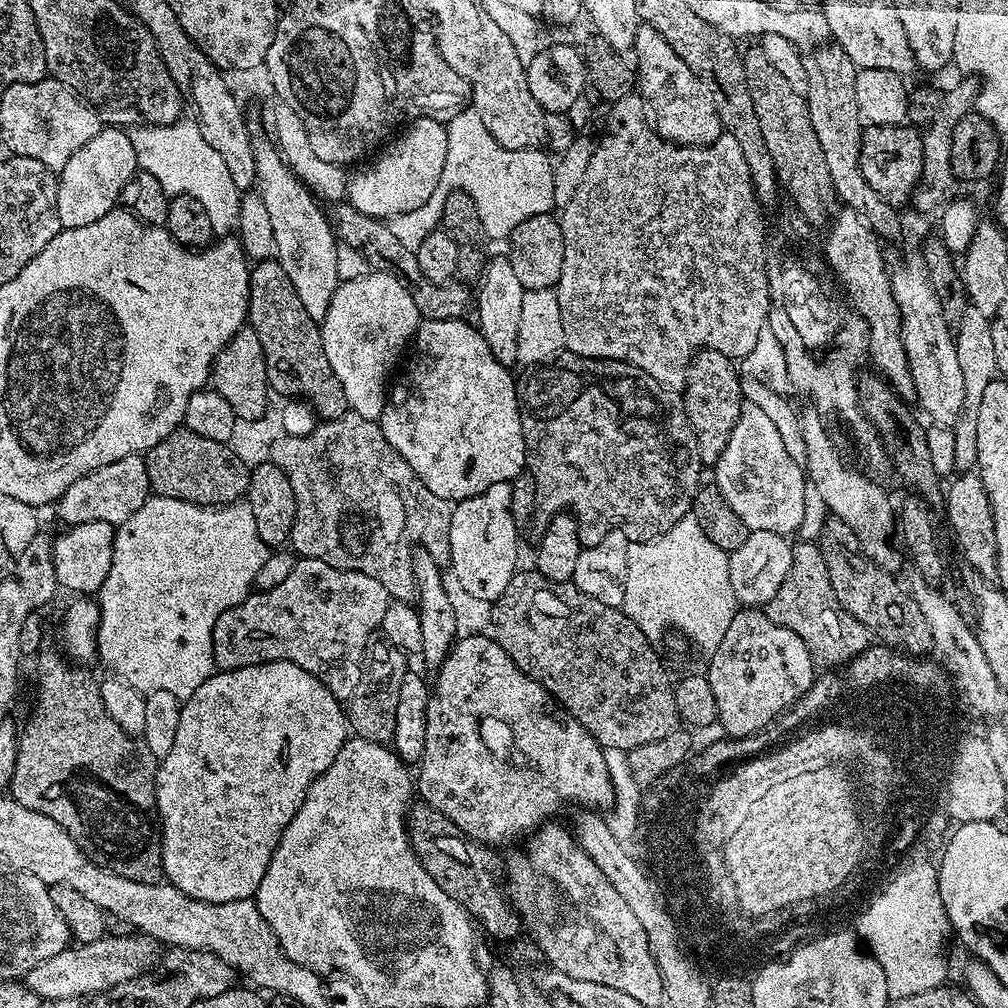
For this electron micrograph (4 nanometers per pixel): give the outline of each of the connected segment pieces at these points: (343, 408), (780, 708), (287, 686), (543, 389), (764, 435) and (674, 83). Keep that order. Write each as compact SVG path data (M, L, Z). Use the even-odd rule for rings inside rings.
M274 258L260 260L251 265L252 281L248 287L247 323L262 342L266 358L268 387L283 398L295 398L309 404L321 421L333 420L350 411L346 390L338 382L338 374L330 367L330 358L322 346L320 324L302 306L286 270Z
M741 607L737 610L722 642L711 649L709 656L712 657L708 660L706 675L714 694L714 702L718 702L716 718L719 727L724 727L729 737L750 736L762 730L802 698L810 690L814 679L814 665L810 650L806 650L806 642L802 642L802 638L794 634L794 630L786 630L786 626L770 622L768 615L759 607Z
M281 660L266 662L265 664L255 664L254 666L242 666L238 670L230 670L229 672L217 670L213 672L210 679L206 682L202 682L202 686L192 688L189 693L188 700L186 696L186 699L180 705L178 735L174 738L174 747L170 749L170 754L166 754L162 757L156 770L156 801L158 802L158 810L160 811L160 831L162 833L160 841L162 842L164 875L167 883L172 884L178 890L182 890L182 894L186 894L195 900L210 902L211 904L217 904L218 902L234 902L235 900L250 900L255 897L258 886L266 874L266 866L270 866L270 858L274 858L274 850L278 850L278 842L282 838L282 834L286 830L286 826L290 826L290 822L294 818L294 814L298 814L298 810L302 806L302 802L306 798L306 794L310 790L310 786L330 766L330 762L334 762L334 758L338 758L338 750L346 741L349 740L350 729L348 727L346 708L341 701L334 698L334 694L330 694L330 690L326 690L326 686L322 686L322 682L318 682L318 678L314 678L314 674L306 674L306 670L302 670L302 666L294 666L294 662L282 662Z
M567 350L560 353L547 364L533 364L527 369L524 377L519 377L516 386L516 396L520 400L520 421L522 422L522 434L524 435L524 450L526 453L526 470L534 476L537 486L537 509L539 515L551 518L559 512L571 512L576 517L578 526L578 538L585 548L594 546L606 538L611 532L626 534L629 542L645 544L656 540L662 534L666 534L692 511L692 499L701 487L700 471L700 447L696 441L694 430L686 418L684 401L671 388L662 386L650 374L638 370L634 365L627 364L621 360L605 362L598 358L579 356Z
M741 403L740 417L714 472L714 487L746 522L749 532L770 530L787 538L799 533L806 506L806 472L801 461L786 450L777 427L760 406Z
M641 23L632 52L636 56L634 71L638 77L638 92L654 117L656 133L671 144L702 146L714 143L722 135L718 110L714 110L714 102L702 82L698 82L694 70L674 54L674 46L670 46L658 30Z

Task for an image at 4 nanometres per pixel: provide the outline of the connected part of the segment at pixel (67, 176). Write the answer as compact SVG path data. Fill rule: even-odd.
M120 126L101 127L100 132L94 134L94 138L90 138L90 142L86 142L86 146L82 146L82 150L74 153L64 168L59 169L58 218L60 227L77 228L78 226L90 226L90 222L98 222L98 218L102 218L102 214L111 212L113 208L117 207L122 194L122 186L126 186L126 182L130 182L130 178L137 170L134 147L131 146L127 131Z

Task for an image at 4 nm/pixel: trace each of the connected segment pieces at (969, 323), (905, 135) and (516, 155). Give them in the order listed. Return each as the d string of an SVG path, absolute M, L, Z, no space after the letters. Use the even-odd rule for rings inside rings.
M968 307L962 317L962 324L954 331L956 349L958 350L958 367L962 370L962 386L964 387L964 408L956 419L952 432L952 460L956 463L956 472L971 472L976 467L978 458L978 406L982 402L982 394L990 382L997 379L998 358L994 354L994 324L986 314L976 308Z
M868 124L860 133L860 169L866 182L887 204L907 205L912 199L912 191L922 174L922 146L924 137L921 129L904 124Z
M465 108L447 123L446 163L439 184L428 202L417 210L391 217L387 221L388 229L394 232L398 242L411 252L415 252L422 244L426 234L441 225L444 202L454 191L464 191L474 200L483 230L489 239L507 239L527 218L555 209L554 164L551 157L549 160L541 149L510 151L502 147L486 130L480 118L472 120L473 111Z

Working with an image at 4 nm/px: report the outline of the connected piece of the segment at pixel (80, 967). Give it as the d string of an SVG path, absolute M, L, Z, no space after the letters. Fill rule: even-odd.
M105 934L101 940L95 940L89 944L76 944L62 950L62 954L54 954L54 958L46 958L46 962L38 962L34 970L30 970L26 977L26 983L34 994L40 996L41 1001L57 1000L58 998L91 998L98 992L104 992L107 988L118 986L118 982L126 982L130 978L138 978L143 972L149 971L158 960L157 941L151 940L143 934L131 936L110 936Z

